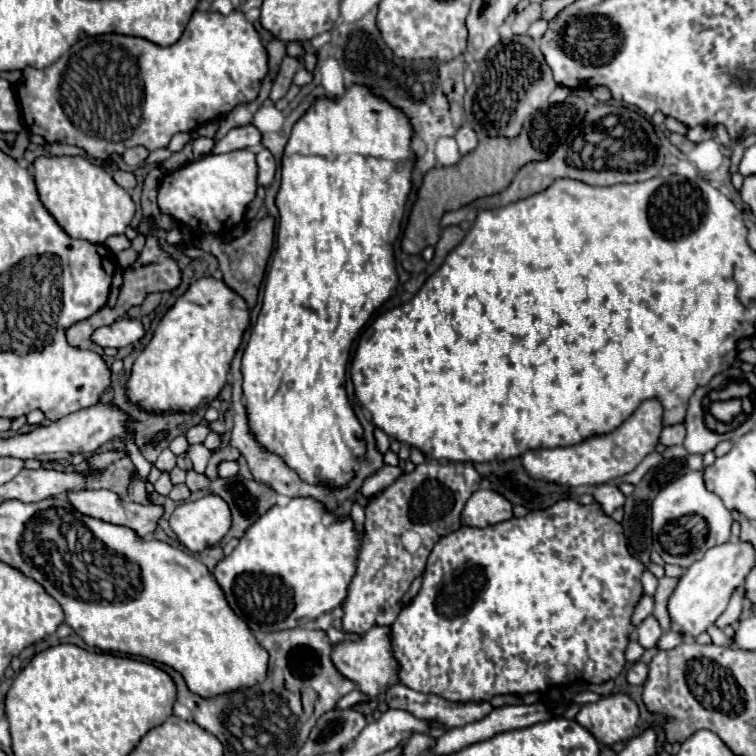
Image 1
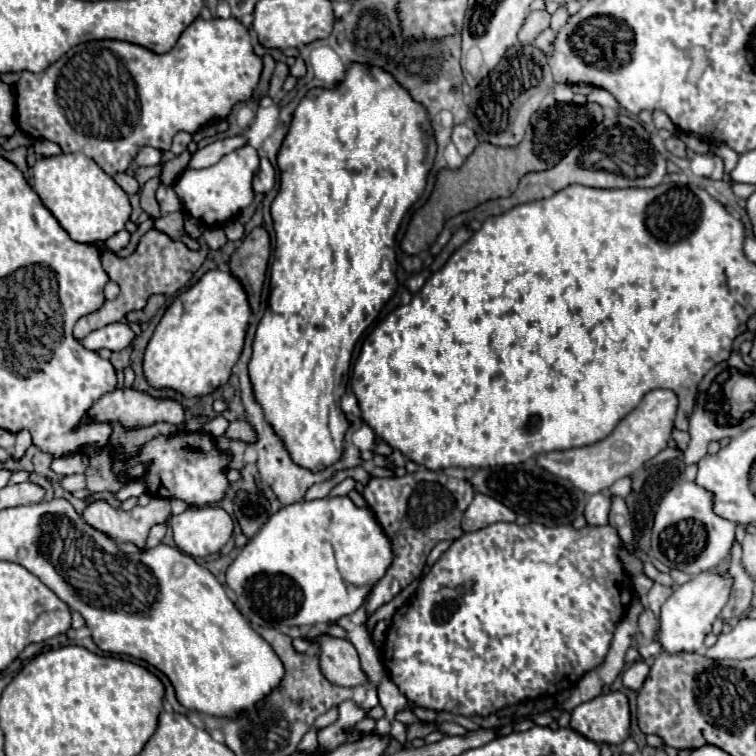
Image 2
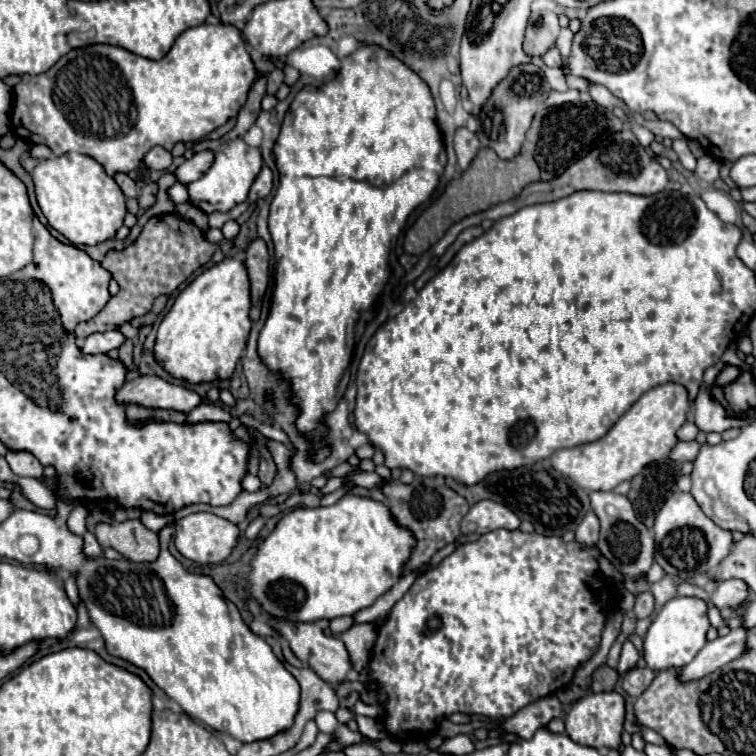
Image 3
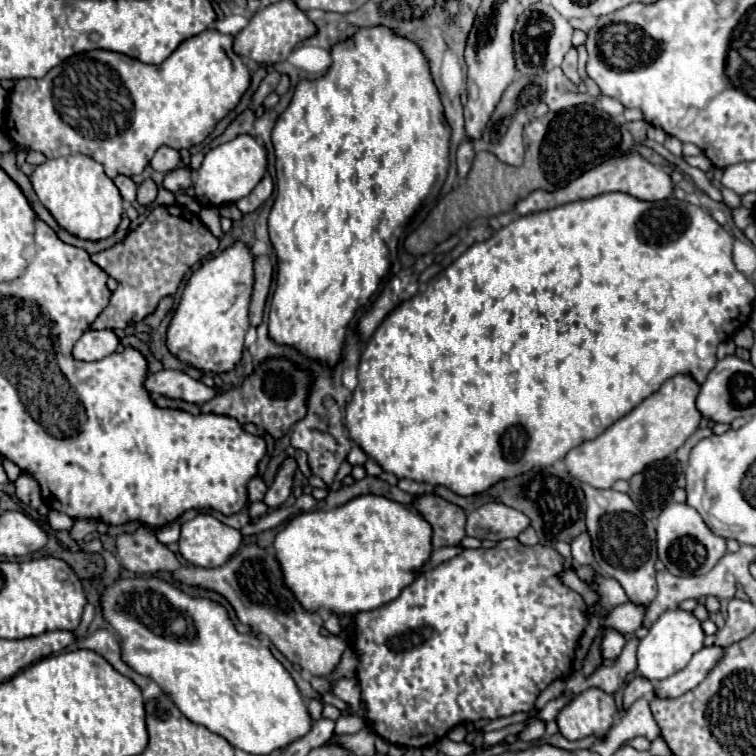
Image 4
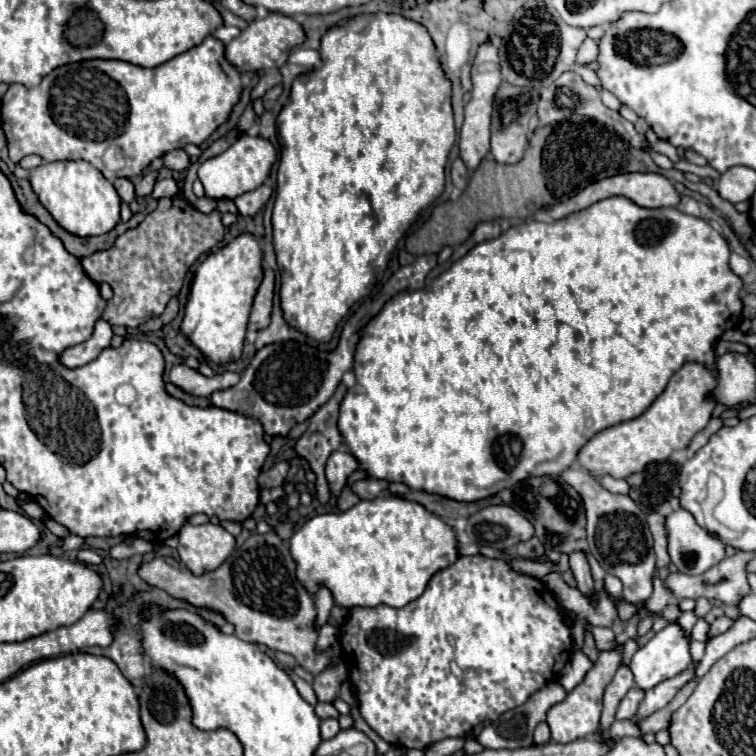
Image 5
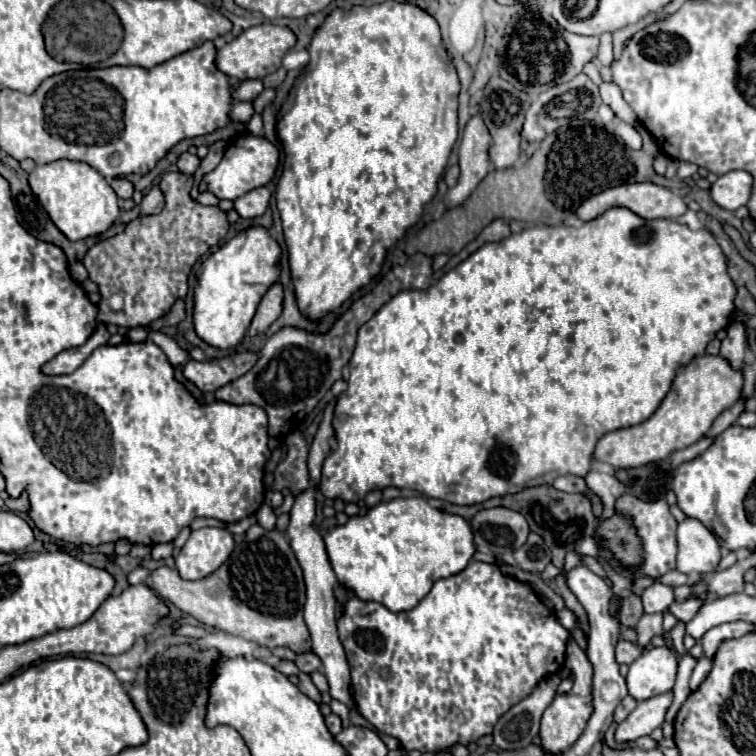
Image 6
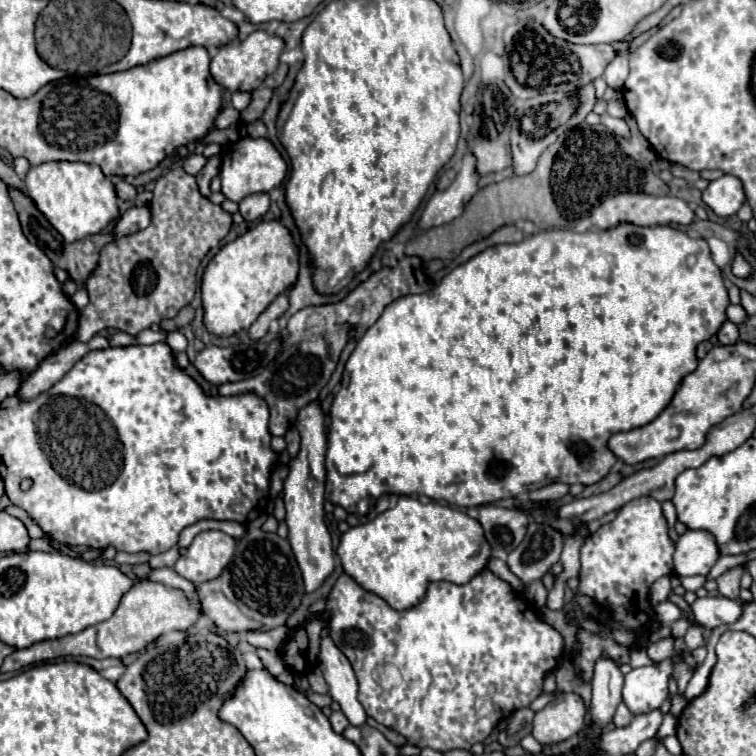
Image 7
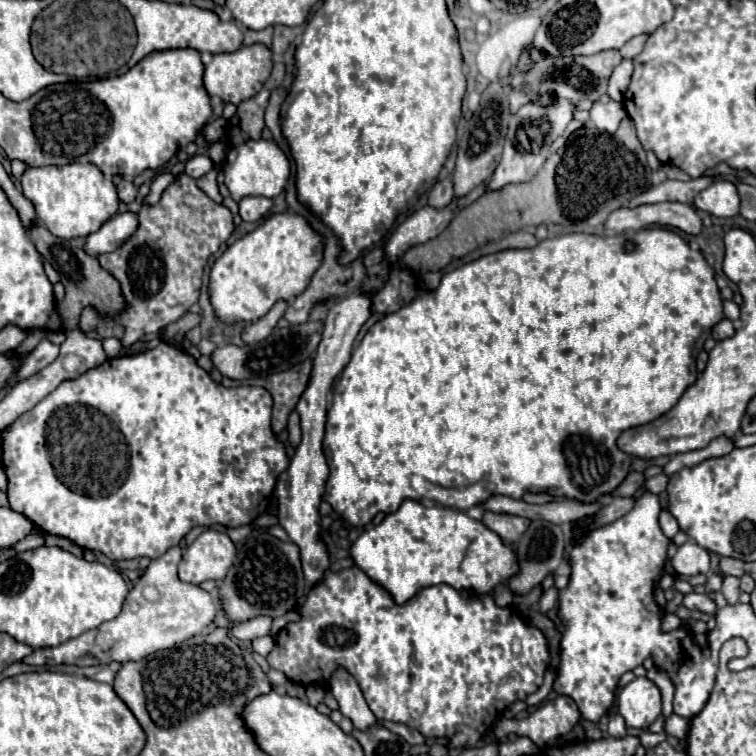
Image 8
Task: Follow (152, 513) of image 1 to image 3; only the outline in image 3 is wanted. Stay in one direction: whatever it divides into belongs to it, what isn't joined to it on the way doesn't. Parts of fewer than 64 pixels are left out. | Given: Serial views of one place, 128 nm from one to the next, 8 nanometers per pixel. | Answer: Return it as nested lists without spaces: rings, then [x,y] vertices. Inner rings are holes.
[[[126,520],[116,524],[100,522],[94,530],[102,548],[114,548],[124,558],[134,562],[152,562],[158,558],[158,534],[150,532],[140,520]]]

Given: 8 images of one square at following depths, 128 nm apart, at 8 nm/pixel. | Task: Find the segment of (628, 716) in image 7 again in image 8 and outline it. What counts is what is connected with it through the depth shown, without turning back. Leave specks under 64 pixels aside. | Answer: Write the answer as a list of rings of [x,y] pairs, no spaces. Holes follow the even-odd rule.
[[[620,714],[612,716],[610,722],[608,722],[608,734],[614,736],[614,738],[622,738],[628,734],[628,726],[624,724],[624,718]]]

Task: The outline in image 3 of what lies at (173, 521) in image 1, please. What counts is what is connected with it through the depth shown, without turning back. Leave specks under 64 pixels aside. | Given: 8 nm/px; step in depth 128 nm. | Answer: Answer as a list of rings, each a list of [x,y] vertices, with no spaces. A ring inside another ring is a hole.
[[[200,512],[200,514],[190,514],[186,518],[180,518],[174,522],[174,544],[178,552],[198,564],[218,564],[226,560],[236,546],[238,540],[238,526],[216,516],[210,512]]]

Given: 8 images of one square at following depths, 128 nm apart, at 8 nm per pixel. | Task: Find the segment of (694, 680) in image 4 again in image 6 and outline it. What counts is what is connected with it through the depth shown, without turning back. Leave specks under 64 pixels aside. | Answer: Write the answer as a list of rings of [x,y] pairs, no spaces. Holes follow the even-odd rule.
[[[672,690],[652,696],[652,700],[642,700],[634,708],[634,712],[618,726],[616,730],[616,742],[634,742],[640,736],[648,736],[654,728],[660,728],[664,724],[666,710],[672,704]]]

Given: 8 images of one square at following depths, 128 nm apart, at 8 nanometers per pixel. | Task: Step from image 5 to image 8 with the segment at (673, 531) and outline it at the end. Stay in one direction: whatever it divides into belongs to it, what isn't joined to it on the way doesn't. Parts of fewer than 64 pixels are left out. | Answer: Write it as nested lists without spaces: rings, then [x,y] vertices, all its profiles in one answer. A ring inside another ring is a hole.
[[[686,542],[678,548],[676,556],[672,558],[672,568],[676,574],[682,576],[696,576],[706,574],[710,570],[710,552],[696,542]]]

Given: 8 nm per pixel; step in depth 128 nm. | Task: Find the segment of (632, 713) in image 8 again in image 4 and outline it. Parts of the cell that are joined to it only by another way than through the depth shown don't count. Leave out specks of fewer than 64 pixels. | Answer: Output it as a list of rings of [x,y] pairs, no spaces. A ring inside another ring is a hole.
[[[666,610],[638,644],[638,672],[648,680],[664,680],[682,670],[690,658],[704,646],[702,622],[688,610]]]

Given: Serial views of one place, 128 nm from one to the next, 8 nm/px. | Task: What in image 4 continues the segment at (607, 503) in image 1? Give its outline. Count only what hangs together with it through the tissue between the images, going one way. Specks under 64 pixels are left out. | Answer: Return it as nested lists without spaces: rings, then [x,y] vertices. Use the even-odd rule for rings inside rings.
[[[582,532],[580,536],[576,536],[576,540],[572,540],[572,558],[576,564],[592,564],[594,556],[592,556],[592,542],[588,532]]]

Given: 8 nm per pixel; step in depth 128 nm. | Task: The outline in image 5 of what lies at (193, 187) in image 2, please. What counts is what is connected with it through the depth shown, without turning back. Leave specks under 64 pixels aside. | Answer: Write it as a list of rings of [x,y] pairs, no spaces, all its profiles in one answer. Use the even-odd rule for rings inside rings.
[[[242,134],[228,150],[202,162],[202,166],[198,168],[198,178],[204,184],[208,198],[214,198],[214,200],[230,198],[230,200],[234,200],[236,196],[250,192],[252,188],[258,188],[266,180],[274,160],[276,160],[276,150],[268,140],[264,140],[262,136]]]

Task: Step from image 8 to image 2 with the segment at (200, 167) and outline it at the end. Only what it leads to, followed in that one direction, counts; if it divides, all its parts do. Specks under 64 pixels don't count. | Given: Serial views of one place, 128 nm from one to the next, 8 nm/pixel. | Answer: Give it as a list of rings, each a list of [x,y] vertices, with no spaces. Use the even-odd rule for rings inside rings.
[[[144,146],[144,148],[140,148],[140,152],[136,154],[134,162],[136,162],[138,166],[154,166],[154,164],[160,164],[160,162],[162,162],[162,152],[156,150],[156,148]]]

